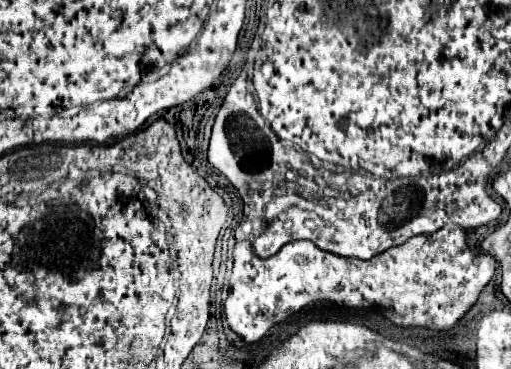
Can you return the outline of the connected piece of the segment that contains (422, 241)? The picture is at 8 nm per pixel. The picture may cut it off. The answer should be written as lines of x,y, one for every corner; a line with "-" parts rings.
445,225
435,233
411,237
399,247
391,247
367,261
339,257
323,253
313,241
293,241
279,249
269,259
261,259
253,253
249,241
239,241
233,251
233,273
231,289
225,301
225,317
231,327
245,343
261,341
269,327
289,319
293,313
321,302
351,309
368,309
379,312
395,325
403,327
425,327
433,331
453,329
461,317
475,305
479,293
491,281
495,273
495,259
489,255
473,255
465,241
465,229
459,225

